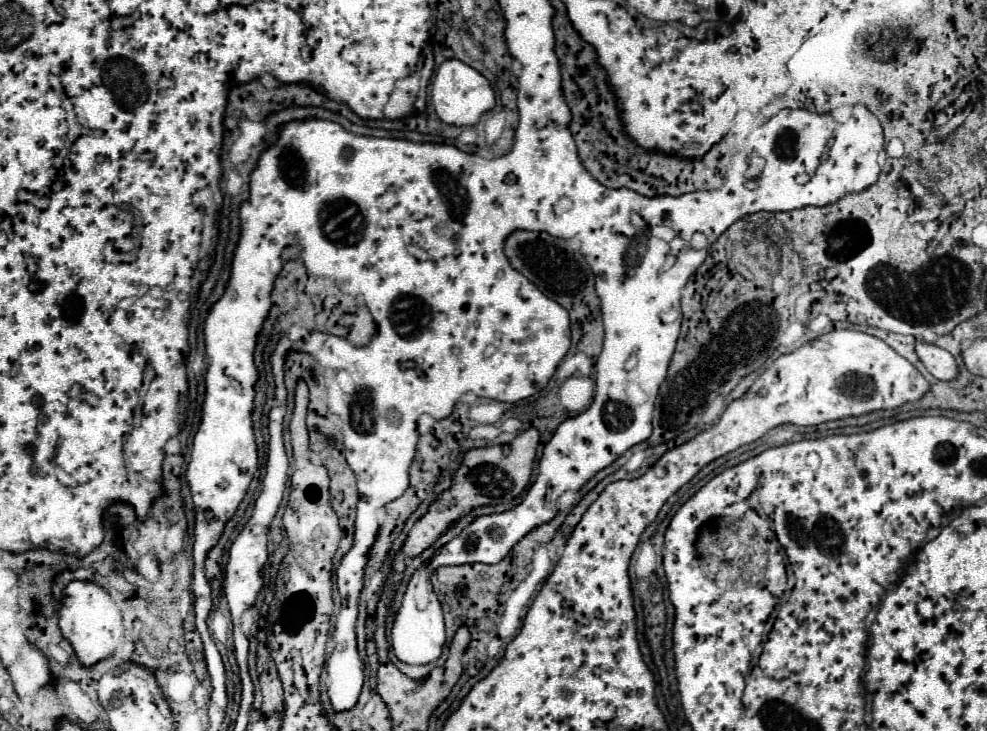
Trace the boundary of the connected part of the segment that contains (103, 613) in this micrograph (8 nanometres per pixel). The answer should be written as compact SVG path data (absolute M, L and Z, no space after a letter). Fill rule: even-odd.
M72 581L66 589L64 589L64 597L62 597L62 607L60 607L60 629L64 633L64 637L70 641L70 645L74 647L74 653L78 657L78 663L84 667L90 667L94 663L98 663L100 659L106 659L112 655L112 651L120 645L122 635L124 635L123 624L118 626L115 631L114 615L120 615L116 603L110 601L108 593L98 587L96 583L86 583L86 581Z

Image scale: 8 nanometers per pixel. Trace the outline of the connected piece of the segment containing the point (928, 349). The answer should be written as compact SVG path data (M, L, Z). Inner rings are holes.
M918 343L916 345L916 353L920 357L920 361L926 365L926 369L942 381L954 381L960 373L956 359L952 357L952 353L948 353L942 347L930 345L930 343Z

